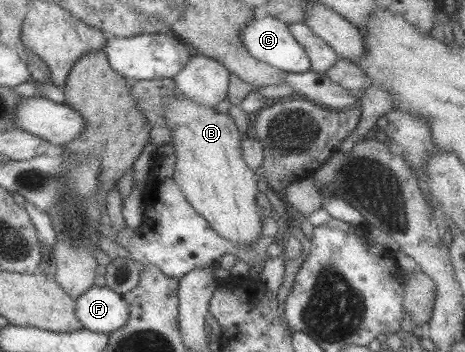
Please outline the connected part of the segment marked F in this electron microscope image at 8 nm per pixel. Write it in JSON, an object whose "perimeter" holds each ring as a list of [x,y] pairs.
{"perimeter":[[[93,284],[75,298],[73,313],[82,329],[111,333],[127,321],[129,308],[122,295]]]}

